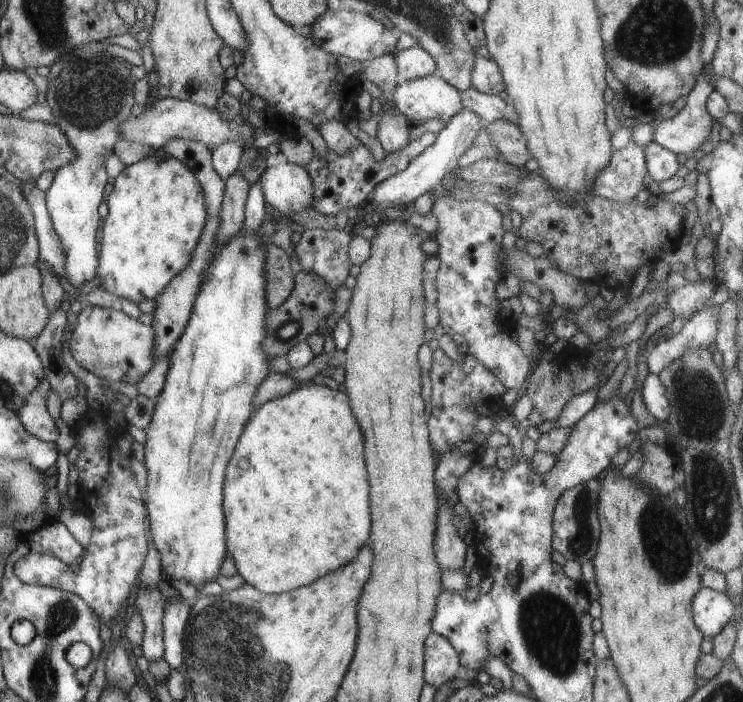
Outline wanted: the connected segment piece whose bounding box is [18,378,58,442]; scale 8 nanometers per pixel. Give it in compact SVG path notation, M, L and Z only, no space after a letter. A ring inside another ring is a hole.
M45 378L42 379L34 388L34 392L30 392L24 398L24 406L18 412L20 422L24 424L27 432L44 442L55 442L58 438L58 426L46 409L46 398L50 388L50 383Z

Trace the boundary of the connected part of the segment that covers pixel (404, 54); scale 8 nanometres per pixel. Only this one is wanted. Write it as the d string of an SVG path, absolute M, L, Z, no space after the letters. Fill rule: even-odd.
M421 44L400 50L394 55L400 80L416 80L424 76L434 75L436 72L436 61Z

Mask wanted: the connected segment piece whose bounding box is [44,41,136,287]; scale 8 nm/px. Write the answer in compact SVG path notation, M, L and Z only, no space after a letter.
M99 41L88 42L82 46L76 46L70 52L64 52L52 66L47 76L48 86L45 103L52 110L56 124L66 134L70 146L76 152L76 158L64 166L60 166L54 172L52 186L45 190L46 202L52 224L58 233L62 250L64 250L64 270L66 280L74 286L90 282L97 274L98 267L98 226L102 224L102 217L98 213L98 206L104 200L104 188L107 184L106 160L114 153L114 146L120 140L118 126L122 120L130 116L136 100L134 98L134 79L131 70L134 66L119 56L112 56L106 49L108 44Z

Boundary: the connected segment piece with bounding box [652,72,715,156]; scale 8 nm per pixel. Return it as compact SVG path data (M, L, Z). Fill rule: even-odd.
M702 72L694 84L694 88L687 95L688 100L686 105L681 111L669 118L668 120L662 120L656 126L652 135L652 142L671 150L675 155L685 154L690 156L694 150L697 150L710 138L710 132L712 132L712 126L714 126L714 119L710 116L710 112L707 109L707 100L710 93L715 89L714 84L710 84L708 80L708 74Z

